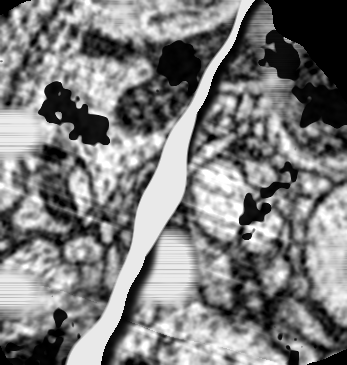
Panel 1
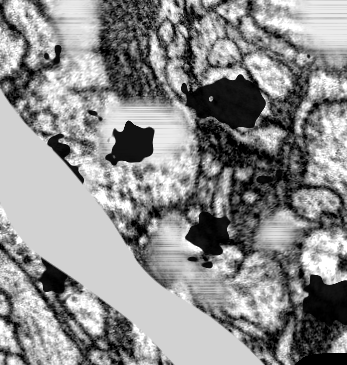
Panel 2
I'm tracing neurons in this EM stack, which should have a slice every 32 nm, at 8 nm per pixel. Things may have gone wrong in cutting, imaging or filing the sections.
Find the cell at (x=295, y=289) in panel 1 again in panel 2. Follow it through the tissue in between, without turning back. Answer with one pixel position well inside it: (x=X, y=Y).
(x=336, y=60)

